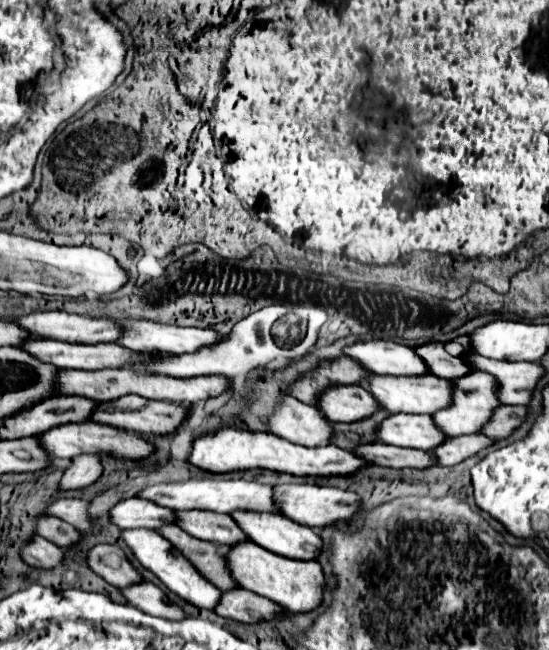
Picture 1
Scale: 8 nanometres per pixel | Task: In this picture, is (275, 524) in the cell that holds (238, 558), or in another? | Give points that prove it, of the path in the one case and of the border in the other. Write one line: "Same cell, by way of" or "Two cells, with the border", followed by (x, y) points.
Two cells, with the border (250, 541), (254, 541), (262, 546), (262, 548), (266, 548), (266, 550), (278, 554), (278, 556), (284, 556), (284, 558), (316, 561)

